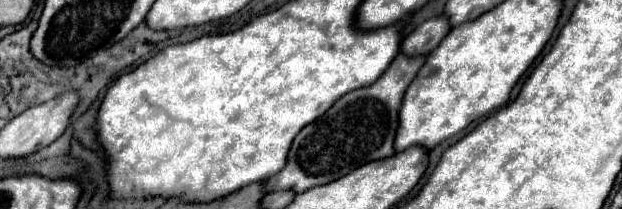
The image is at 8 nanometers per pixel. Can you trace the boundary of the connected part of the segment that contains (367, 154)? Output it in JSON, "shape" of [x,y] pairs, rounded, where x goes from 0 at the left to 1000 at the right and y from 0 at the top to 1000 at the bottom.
{"shape":[[[641,258],[629,325],[600,402],[590,421],[568,431],[564,450],[548,459],[523,545],[523,565],[510,565],[497,603],[490,603],[477,660],[471,670],[471,699],[465,718],[465,756],[458,804],[442,833],[439,852],[426,861],[429,909],[458,909],[468,900],[474,919],[490,919],[503,890],[529,880],[564,813],[584,794],[596,766],[625,756],[635,737],[632,679],[641,612],[641,517],[651,459],[651,431],[664,392],[667,354],[683,306],[686,268],[654,268]]]}

